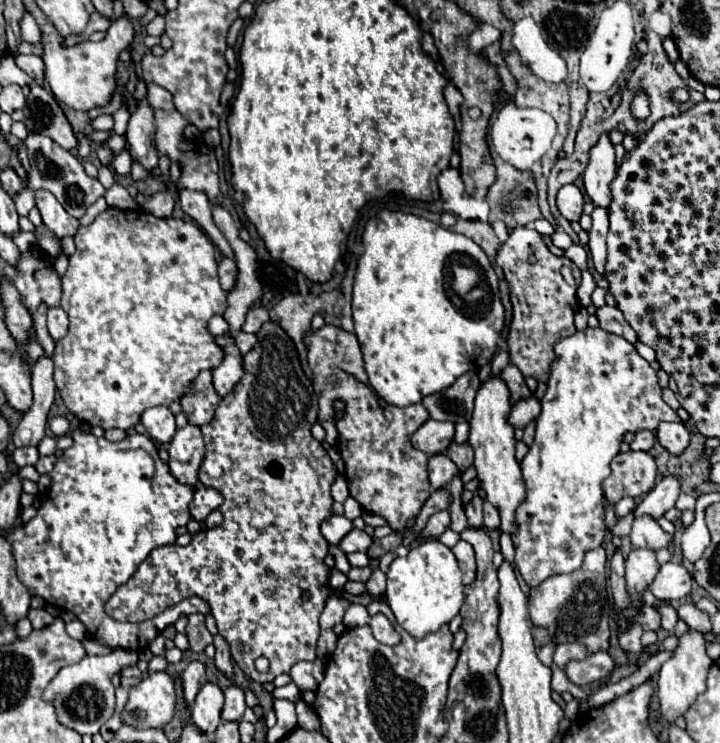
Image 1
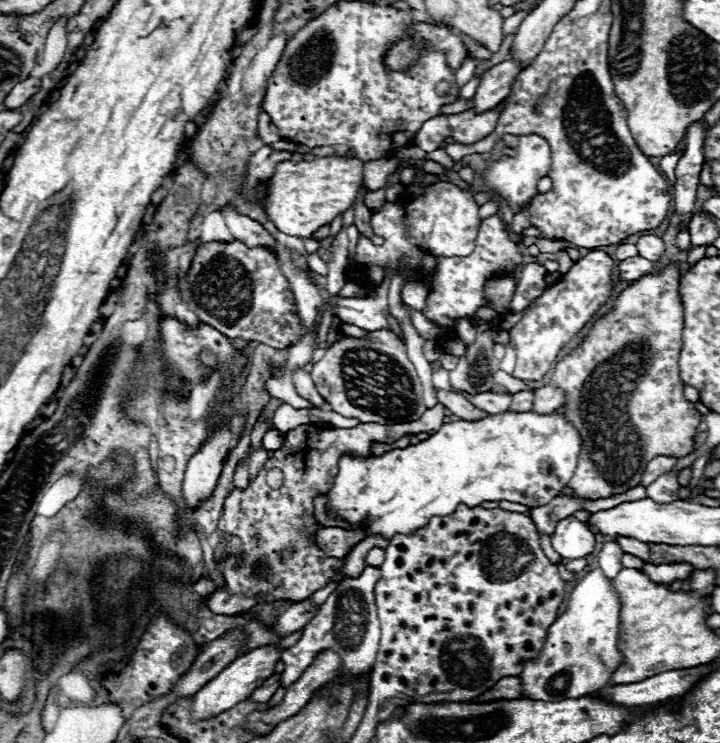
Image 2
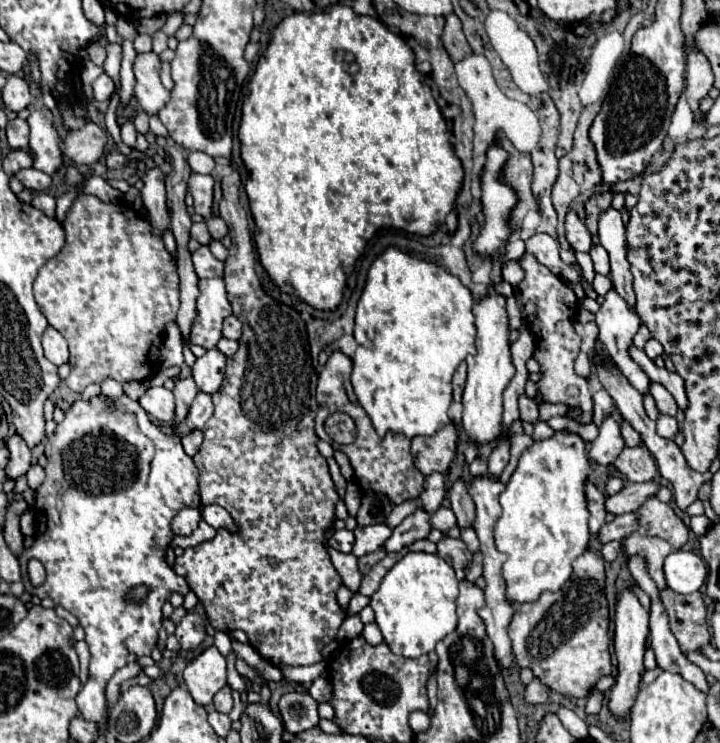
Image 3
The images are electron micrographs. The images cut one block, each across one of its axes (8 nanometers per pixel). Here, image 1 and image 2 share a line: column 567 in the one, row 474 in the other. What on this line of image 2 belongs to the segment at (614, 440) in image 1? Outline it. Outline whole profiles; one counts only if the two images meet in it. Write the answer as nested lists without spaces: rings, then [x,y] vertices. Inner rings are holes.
[[[506,410],[500,414],[488,414],[486,418],[474,422],[458,420],[442,424],[442,428],[428,440],[418,442],[416,446],[386,452],[382,456],[342,456],[340,470],[334,478],[328,500],[332,512],[346,518],[352,526],[364,524],[368,526],[368,534],[384,534],[386,538],[392,538],[396,532],[410,534],[416,528],[426,526],[432,516],[452,514],[458,504],[478,506],[486,500],[508,500],[530,508],[548,504],[548,500],[558,496],[570,482],[580,450],[582,436],[576,426],[566,420],[564,414]]]

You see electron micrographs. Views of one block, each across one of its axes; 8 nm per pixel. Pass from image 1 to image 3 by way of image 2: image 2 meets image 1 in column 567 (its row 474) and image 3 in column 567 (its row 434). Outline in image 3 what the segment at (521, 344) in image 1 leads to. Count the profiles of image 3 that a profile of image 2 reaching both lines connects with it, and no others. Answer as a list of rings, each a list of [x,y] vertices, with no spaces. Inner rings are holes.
[[[526,252],[518,264],[524,270],[524,280],[516,286],[518,300],[522,304],[522,314],[526,320],[526,326],[536,336],[536,348],[532,358],[540,364],[542,378],[536,382],[538,392],[542,394],[544,402],[558,404],[564,402],[570,408],[576,408],[582,412],[584,424],[592,422],[592,396],[588,390],[588,380],[574,374],[574,360],[580,352],[580,336],[574,332],[574,316],[578,312],[578,298],[574,292],[552,274],[544,264],[536,260],[534,254]]]

